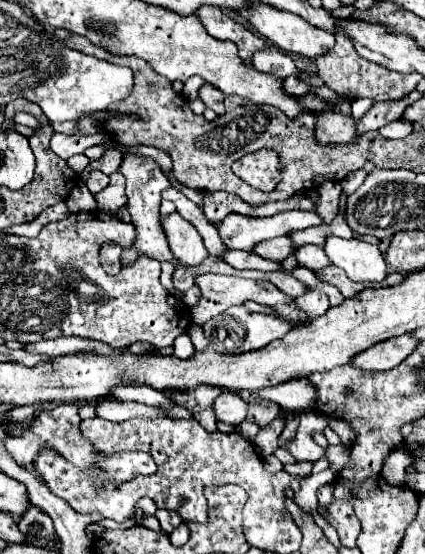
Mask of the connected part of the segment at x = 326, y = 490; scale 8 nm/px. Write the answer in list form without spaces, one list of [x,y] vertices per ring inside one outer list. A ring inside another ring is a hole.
[[[326,484],[322,486],[317,491],[317,498],[318,498],[318,512],[322,516],[327,515],[327,507],[326,505],[329,505],[330,501],[333,498],[333,487],[330,484]]]

